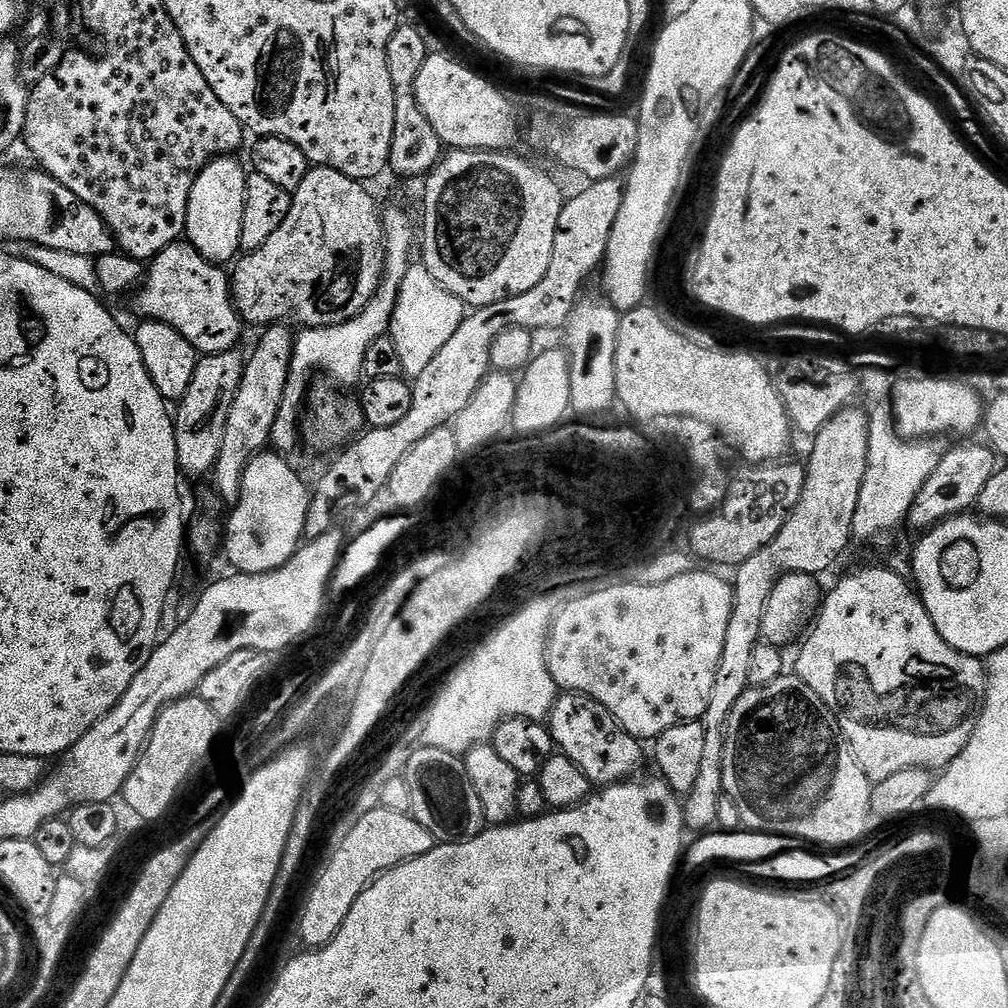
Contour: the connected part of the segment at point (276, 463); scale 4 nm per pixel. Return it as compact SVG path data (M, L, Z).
M265 450L255 456L246 466L240 497L231 505L232 517L226 520L226 535L222 540L223 555L228 555L228 560L233 564L236 572L246 574L262 574L278 570L301 547L306 533L306 514L310 499L309 485L300 481L300 476L287 464L283 455L272 450Z

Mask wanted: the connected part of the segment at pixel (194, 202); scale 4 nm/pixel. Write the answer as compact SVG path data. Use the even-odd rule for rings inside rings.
M221 156L211 160L196 175L188 199L186 214L186 240L196 247L203 260L221 266L237 259L242 238L242 210L246 194L246 168L232 156Z

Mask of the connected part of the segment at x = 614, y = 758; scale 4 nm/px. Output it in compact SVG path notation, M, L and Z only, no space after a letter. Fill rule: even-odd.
M581 692L557 695L552 710L546 717L546 727L552 733L553 745L572 760L594 786L607 786L635 777L644 760L641 741L627 732L594 698Z

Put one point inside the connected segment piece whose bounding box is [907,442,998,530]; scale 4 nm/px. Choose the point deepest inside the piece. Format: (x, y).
(958, 481)

